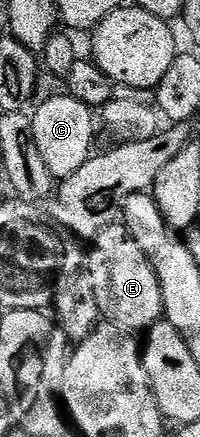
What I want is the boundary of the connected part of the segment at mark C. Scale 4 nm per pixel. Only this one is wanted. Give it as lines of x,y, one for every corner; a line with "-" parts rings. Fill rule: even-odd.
67,95
48,97
36,113
31,114
34,123
34,143
38,143
38,151
50,167
53,179
63,179
74,175
82,163
86,163
93,156
92,144
96,141
96,121
94,111
86,103

